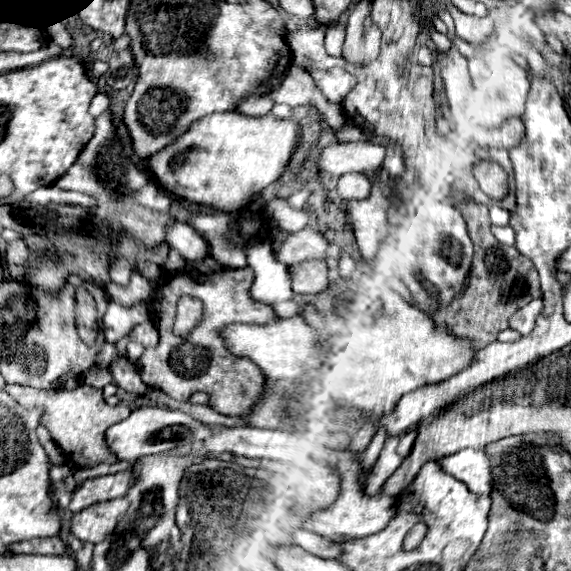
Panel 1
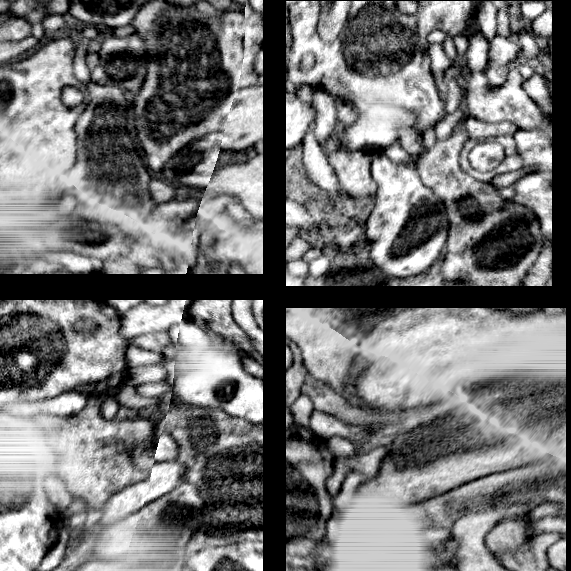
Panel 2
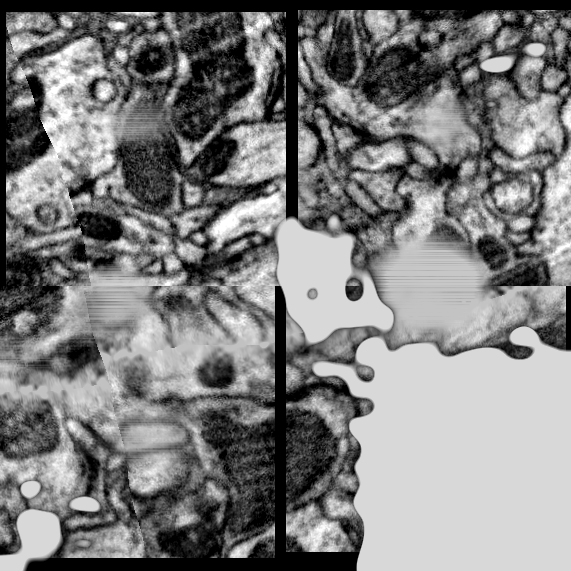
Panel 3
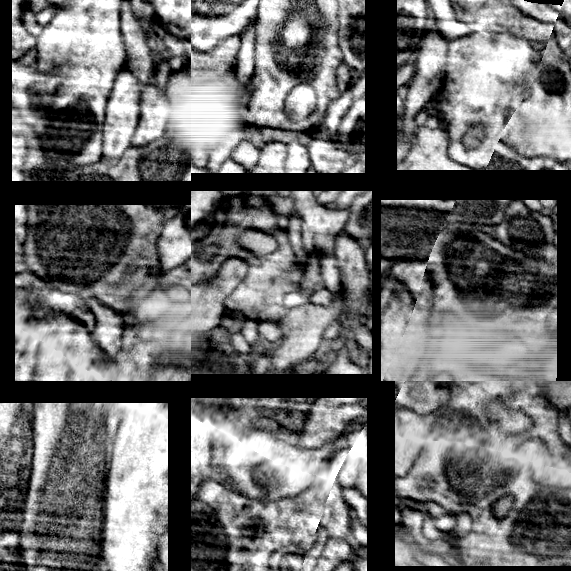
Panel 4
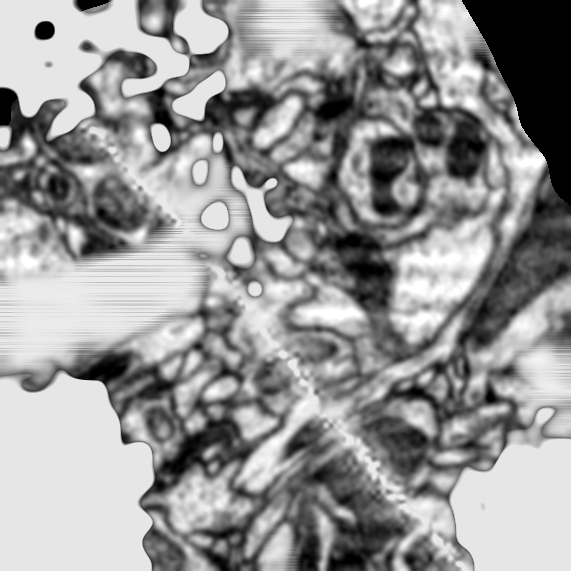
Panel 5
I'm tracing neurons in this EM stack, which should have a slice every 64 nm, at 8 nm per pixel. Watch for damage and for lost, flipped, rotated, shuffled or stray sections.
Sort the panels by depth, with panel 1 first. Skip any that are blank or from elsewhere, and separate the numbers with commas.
1, 5, 3, 2, 4

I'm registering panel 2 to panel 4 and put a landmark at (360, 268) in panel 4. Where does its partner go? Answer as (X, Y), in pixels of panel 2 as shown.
(187, 203)

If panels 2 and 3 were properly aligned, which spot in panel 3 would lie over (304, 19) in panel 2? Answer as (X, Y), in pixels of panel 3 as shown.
(319, 58)

